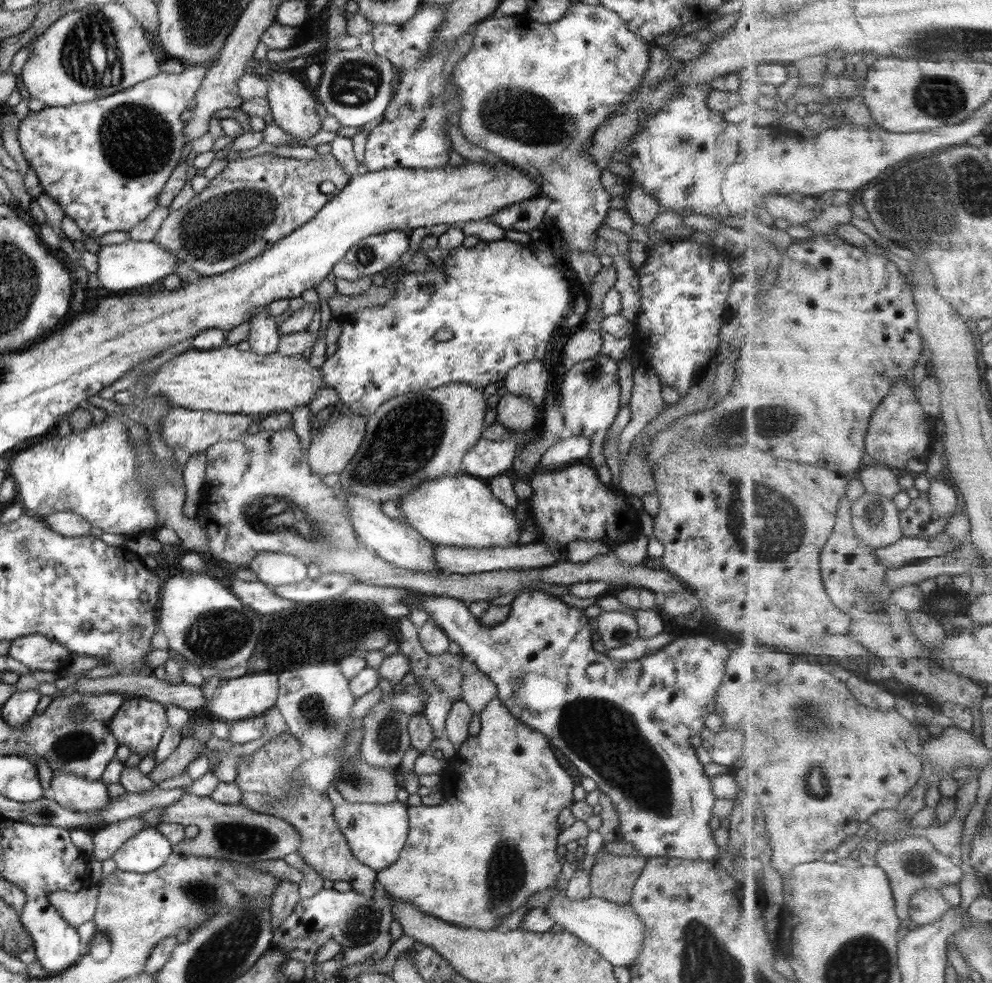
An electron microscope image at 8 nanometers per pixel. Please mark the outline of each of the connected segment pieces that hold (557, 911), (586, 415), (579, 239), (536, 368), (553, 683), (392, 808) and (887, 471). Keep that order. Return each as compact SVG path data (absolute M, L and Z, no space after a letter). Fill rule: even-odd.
M561 890L544 906L544 910L556 924L560 924L566 932L571 932L587 946L597 950L598 954L613 966L631 965L642 951L641 943L646 926L628 903L620 905L592 896L584 900L572 901L564 890Z
M598 352L590 360L575 363L566 374L560 388L561 408L564 408L564 426L567 435L586 436L592 441L590 455L594 465L606 465L604 451L604 438L614 424L614 418L620 410L620 392L618 378L618 364L616 359Z
M574 2L574 5L567 10L566 14L558 19L558 22L542 24L530 19L527 15L522 17L506 15L500 19L491 16L477 23L472 31L474 33L473 46L468 54L454 66L454 72L451 74L451 76L454 76L454 84L458 88L458 102L460 102L460 108L462 108L458 113L458 116L460 116L458 124L460 124L462 134L468 138L468 142L472 142L472 144L480 146L480 148L488 150L488 152L496 154L500 158L504 158L506 162L512 163L513 166L534 178L539 185L541 195L550 199L552 203L560 204L560 212L557 218L558 230L562 233L562 238L570 247L570 251L595 254L596 242L599 238L597 234L598 226L605 224L613 199L601 184L600 172L602 169L594 165L594 160L586 158L586 149L590 145L590 139L592 139L594 131L606 121L609 115L618 111L623 103L630 99L634 88L640 86L640 82L642 82L646 70L650 66L650 53L648 53L648 50L652 42L644 41L642 37L630 31L626 22L621 21L618 14L607 9L604 5L579 2Z
M529 360L518 363L508 371L503 379L503 386L510 394L525 396L538 406L542 406L546 388L548 388L548 372L544 363L539 360Z
M404 588L408 590L408 595L406 595L406 598L404 601L406 603L410 602L410 606L416 606L419 608L424 608L430 613L430 618L434 619L436 621L436 625L440 627L449 637L450 640L453 640L460 646L462 649L462 656L464 659L474 662L474 665L481 671L484 672L493 682L494 685L497 687L497 698L506 706L507 710L515 717L518 718L519 722L522 722L523 724L526 724L526 726L531 727L533 730L536 730L537 732L540 732L548 741L551 742L551 744L554 744L562 754L566 755L566 758L576 766L576 768L580 771L580 774L582 776L588 776L588 778L592 778L592 780L596 781L596 784L598 785L598 790L601 791L601 793L606 794L609 799L611 800L612 804L614 804L616 812L618 812L619 821L620 821L620 827L618 827L618 833L619 833L619 839L624 840L626 842L630 842L632 846L634 847L634 850L636 850L636 856L641 857L668 857L668 858L680 858L680 859L686 859L686 860L703 860L703 861L712 861L712 860L718 860L721 856L721 844L718 842L718 839L716 838L716 835L712 832L712 829L710 828L709 821L710 818L712 818L712 810L715 806L715 803L717 802L717 799L714 797L713 791L711 790L711 782L710 778L706 776L706 772L704 770L704 764L700 762L698 757L696 756L696 749L692 747L692 745L689 742L689 738L694 735L700 735L701 731L705 728L704 724L704 717L706 715L715 713L716 707L715 707L715 697L716 697L716 690L719 689L719 685L721 684L722 678L725 674L725 665L726 660L728 659L729 652L731 650L731 647L733 645L733 641L724 642L721 640L712 640L712 638L707 638L703 635L695 635L692 636L692 638L685 638L685 637L677 637L674 642L670 642L665 648L662 648L659 652L656 652L655 654L650 654L649 656L644 656L644 658L639 660L634 660L633 662L630 662L629 664L621 664L618 663L616 660L610 659L607 655L600 652L595 652L593 650L593 642L595 638L590 633L590 626L589 622L587 622L588 617L586 614L584 614L584 610L580 610L579 608L576 608L574 606L569 606L566 604L563 600L560 600L558 596L554 596L552 594L546 593L542 590L538 589L524 589L516 598L514 601L512 601L510 604L510 612L508 612L508 616L506 616L506 620L504 622L497 624L493 627L485 627L480 624L480 621L478 621L477 618L474 618L472 614L470 614L470 610L468 610L468 603L464 602L462 600L446 597L446 596L434 596L434 594L420 594L420 592L414 592L414 590L409 590L408 588ZM598 663L600 664L600 676L596 674L596 676L588 676L588 668L592 666L594 668L594 664Z
M330 788L328 797L333 803L334 820L340 832L346 838L352 854L362 864L379 871L398 860L409 831L408 807L405 804L399 801L386 805L347 802L334 788Z
M877 464L876 466L865 467L858 475L869 492L894 498L898 492L904 491L901 478L890 466Z

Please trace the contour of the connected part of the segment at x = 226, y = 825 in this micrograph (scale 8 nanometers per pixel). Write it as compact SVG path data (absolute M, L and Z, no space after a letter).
M184 794L177 802L162 808L161 822L199 828L194 838L184 838L172 845L172 852L181 855L218 858L238 863L278 860L298 852L302 837L290 823L274 815L262 814L242 805L219 804L208 796Z

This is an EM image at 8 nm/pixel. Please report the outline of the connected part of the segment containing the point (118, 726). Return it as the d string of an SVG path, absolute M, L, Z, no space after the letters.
M134 695L129 696L107 723L107 730L118 745L128 746L143 759L155 752L168 726L166 707Z

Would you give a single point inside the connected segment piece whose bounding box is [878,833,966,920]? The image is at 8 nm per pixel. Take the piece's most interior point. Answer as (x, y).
(914, 863)

